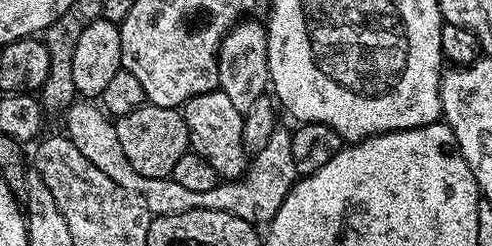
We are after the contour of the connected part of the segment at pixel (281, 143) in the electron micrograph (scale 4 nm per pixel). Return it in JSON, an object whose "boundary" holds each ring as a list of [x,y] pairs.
{"boundary":[[[81,98],[64,109],[64,131],[69,141],[79,146],[79,154],[87,158],[93,166],[99,166],[111,182],[119,182],[127,190],[139,194],[143,202],[149,208],[153,216],[166,216],[167,214],[181,214],[187,210],[202,208],[203,210],[223,210],[227,214],[235,214],[254,226],[268,225],[275,218],[279,206],[287,198],[287,194],[297,183],[299,177],[295,170],[295,157],[291,154],[292,131],[273,131],[267,138],[267,144],[263,149],[252,153],[245,172],[235,180],[219,182],[211,190],[203,190],[203,194],[195,194],[179,186],[172,178],[160,180],[159,178],[143,178],[131,162],[123,154],[123,146],[119,146],[119,134],[116,123],[111,122],[110,117],[96,103]]]}

